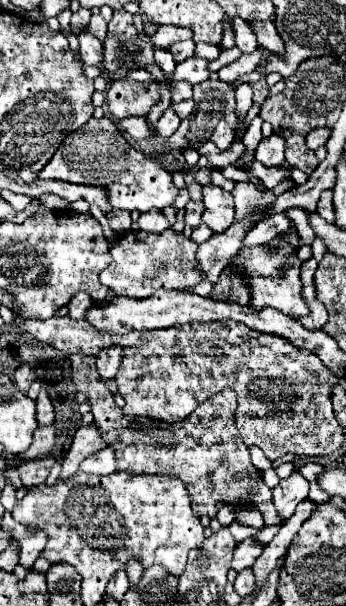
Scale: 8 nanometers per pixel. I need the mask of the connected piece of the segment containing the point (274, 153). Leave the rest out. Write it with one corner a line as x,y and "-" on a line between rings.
273,133
271,137
261,139
261,143
257,147
257,153
255,153
255,159
261,161
267,167
277,167
285,161
283,151
285,151
285,139
279,137
277,133

